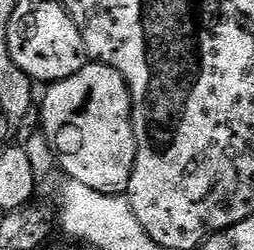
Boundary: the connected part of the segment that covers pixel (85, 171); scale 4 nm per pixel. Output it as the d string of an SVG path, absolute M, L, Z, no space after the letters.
M87 62L80 72L57 81L46 91L41 132L52 146L58 167L63 167L64 177L101 194L124 195L137 158L131 92L125 78L109 66Z

